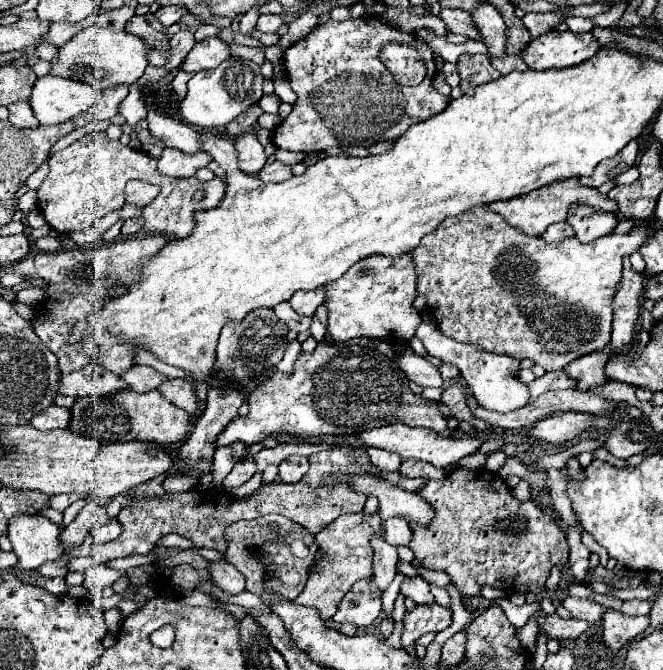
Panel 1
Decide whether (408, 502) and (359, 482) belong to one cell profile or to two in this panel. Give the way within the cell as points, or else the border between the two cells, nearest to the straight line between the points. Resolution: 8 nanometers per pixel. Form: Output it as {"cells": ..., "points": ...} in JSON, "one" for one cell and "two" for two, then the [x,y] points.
{"cells":"one","points":[[384,492]]}

